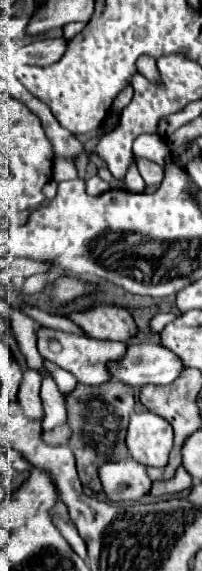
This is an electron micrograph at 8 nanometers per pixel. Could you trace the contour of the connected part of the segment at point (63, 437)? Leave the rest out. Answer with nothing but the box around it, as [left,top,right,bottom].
[42,423,70,445]

